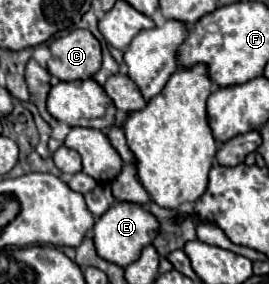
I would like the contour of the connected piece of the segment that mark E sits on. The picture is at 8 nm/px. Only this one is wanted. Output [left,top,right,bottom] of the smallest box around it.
[93,201,159,267]

